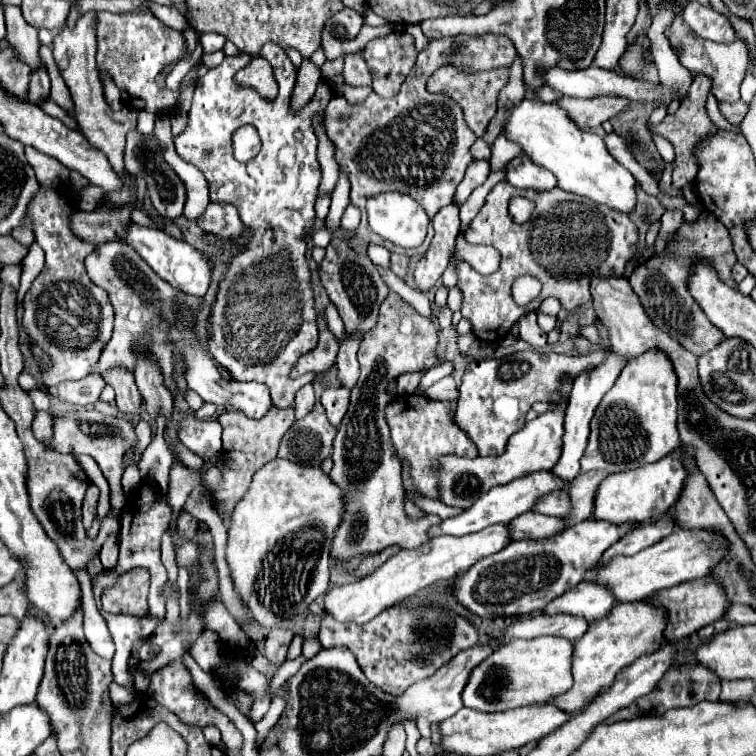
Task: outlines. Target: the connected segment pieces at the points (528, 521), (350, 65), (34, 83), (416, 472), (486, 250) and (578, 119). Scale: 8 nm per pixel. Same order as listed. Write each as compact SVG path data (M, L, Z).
M526 512L510 522L512 528L512 540L542 540L560 534L566 528L564 518L552 518L538 512Z
M346 54L344 56L344 82L352 86L368 86L370 84L370 72L366 68L366 62L360 54Z
M40 64L40 72L32 72L30 76L30 88L28 88L28 100L38 104L42 98L46 98L50 92L50 78L48 78L48 70L46 64Z
M418 394L396 396L396 400L386 408L386 422L392 432L392 442L396 446L398 460L402 464L404 462L410 464L410 478L426 492L430 488L428 478L432 472L436 474L436 460L440 456L446 456L446 454L478 456L476 444L472 444L472 440L468 440L468 436L460 428L450 424L448 406L442 402L436 402Z
M458 238L458 258L468 260L468 263L482 275L496 272L500 264L500 254L496 248L466 244L462 238Z
M600 96L600 98L592 98L592 100L582 100L582 98L560 98L556 100L556 104L560 104L560 108L566 108L570 120L578 126L578 128L596 128L602 122L610 120L612 116L616 116L622 108L628 106L630 100L626 98L608 98L608 96Z

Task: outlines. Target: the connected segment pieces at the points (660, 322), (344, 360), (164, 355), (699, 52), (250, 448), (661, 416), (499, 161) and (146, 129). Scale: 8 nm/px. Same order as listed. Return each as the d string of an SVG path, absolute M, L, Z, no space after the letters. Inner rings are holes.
M703 211L701 216L693 224L683 223L676 232L676 240L668 246L666 252L662 252L660 256L652 256L648 258L642 266L646 266L646 270L636 268L634 274L630 276L630 284L634 288L634 292L638 294L646 314L652 318L652 322L664 330L670 338L678 340L686 350L694 352L696 356L702 356L704 352L712 350L716 344L720 344L726 336L706 318L706 314L698 308L698 302L688 294L686 290L686 278L688 278L688 268L692 266L692 262L696 258L710 258L718 276L726 282L726 284L734 284L730 270L736 262L736 256L732 252L732 240L728 236L726 227L710 212Z
M350 334L344 342L340 342L336 366L338 366L338 378L344 386L354 388L358 380L358 360L356 360L356 350L360 344L362 336L360 334Z
M106 242L96 246L96 250L86 258L86 270L90 280L94 284L100 284L108 292L116 314L114 336L104 346L104 352L92 374L104 374L112 368L124 368L134 372L136 360L140 360L142 354L148 354L150 360L156 360L160 364L160 370L164 372L164 384L168 384L168 390L172 392L172 396L176 396L174 356L172 348L164 344L164 320L172 316L172 304L176 304L178 298L184 300L184 304L188 304L188 308L192 308L198 318L204 306L204 298L186 296L184 292L172 288L168 282L160 280L160 276L156 276L156 272L152 272L152 268L126 242ZM142 338L148 338L148 344L138 346L138 340Z
M676 16L674 24L668 28L666 34L670 38L670 44L678 50L680 64L684 68L688 68L692 74L704 74L704 76L712 78L712 94L718 100L724 100L724 102L738 102L740 100L740 84L744 80L746 66L748 66L748 50L744 48L742 42L716 44L716 42L710 42L710 40L694 38L690 34L688 26L680 20L680 16Z
M272 408L260 420L252 420L252 418L244 416L238 410L228 410L228 412L220 414L218 422L224 428L222 442L224 442L224 454L228 458L228 466L224 468L224 480L222 480L222 486L216 492L216 500L222 502L224 512L226 512L226 520L230 520L232 508L246 494L246 490L248 490L248 486L250 486L252 476L256 474L256 470L260 470L266 462L270 462L270 460L276 458L280 438L284 436L284 432L294 422L294 410L292 408L284 408L284 410L282 408Z
M644 352L636 360L630 360L622 374L618 376L616 384L608 394L602 398L600 406L594 412L594 418L590 422L590 438L588 448L580 460L582 472L588 470L630 470L644 466L648 462L656 462L678 448L680 434L676 432L676 370L672 368L672 362L668 360L666 352Z
M500 132L500 136L492 144L492 160L490 160L492 170L500 170L518 154L520 154L520 146L512 144L512 140L504 140L504 132Z
M138 112L138 124L136 124L136 128L140 130L140 132L144 132L144 134L152 134L152 130L154 130L154 114L150 114L150 112Z

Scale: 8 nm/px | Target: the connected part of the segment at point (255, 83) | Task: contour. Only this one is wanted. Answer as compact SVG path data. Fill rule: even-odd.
M254 58L246 68L236 74L236 82L252 86L262 98L272 100L278 94L278 85L272 75L272 67L262 58Z

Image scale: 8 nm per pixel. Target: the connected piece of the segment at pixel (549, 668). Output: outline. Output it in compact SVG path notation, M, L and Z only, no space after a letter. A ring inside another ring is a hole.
M544 636L536 640L512 640L480 662L462 692L464 706L480 712L502 712L518 706L544 704L572 688L574 644L564 638Z

